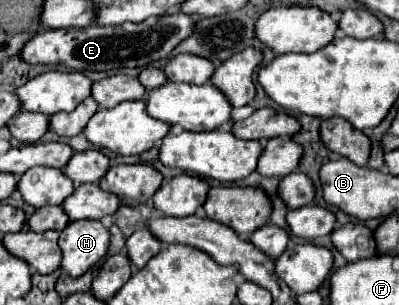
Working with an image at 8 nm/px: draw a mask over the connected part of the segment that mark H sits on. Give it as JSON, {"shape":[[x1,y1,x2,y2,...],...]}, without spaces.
{"shape":[[71,221,59,235,59,247,63,251,61,269,73,277,83,275,107,255,109,239,111,233,101,221]]}

